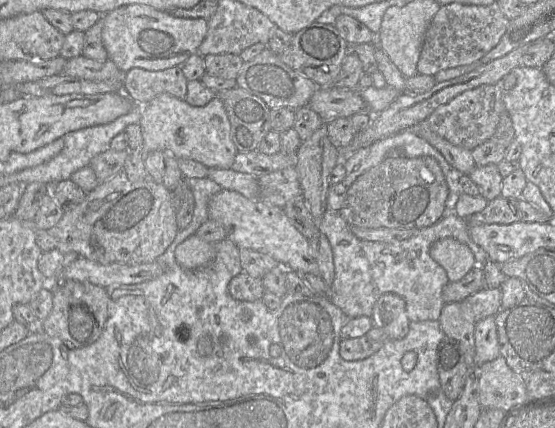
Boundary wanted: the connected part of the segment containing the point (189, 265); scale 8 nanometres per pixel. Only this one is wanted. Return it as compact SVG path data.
M191 235L175 249L176 262L186 269L196 270L209 265L216 256L215 243Z

